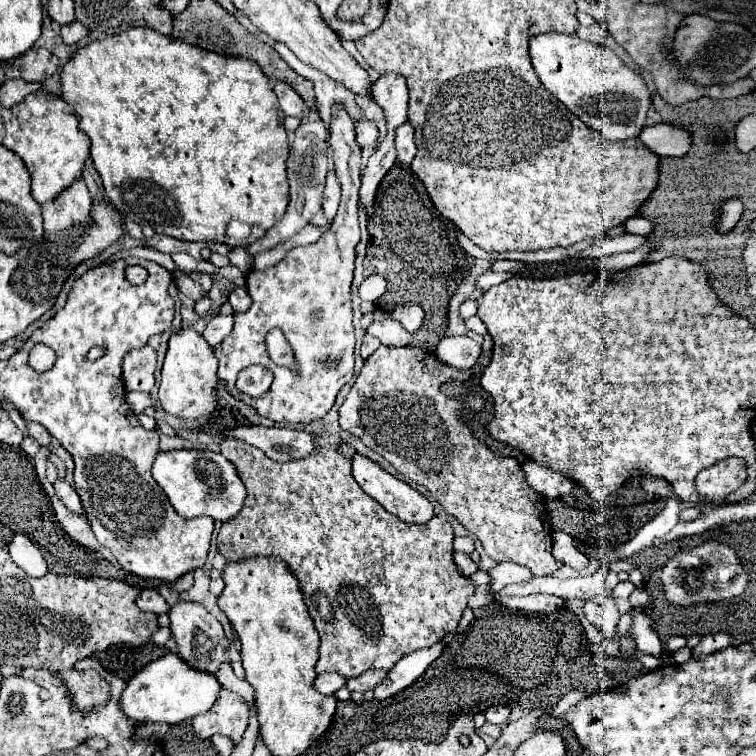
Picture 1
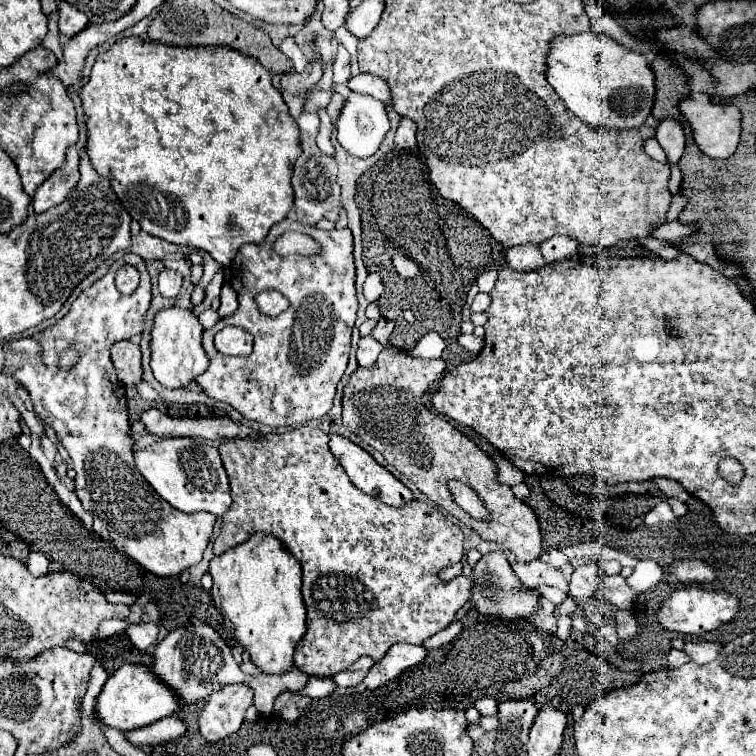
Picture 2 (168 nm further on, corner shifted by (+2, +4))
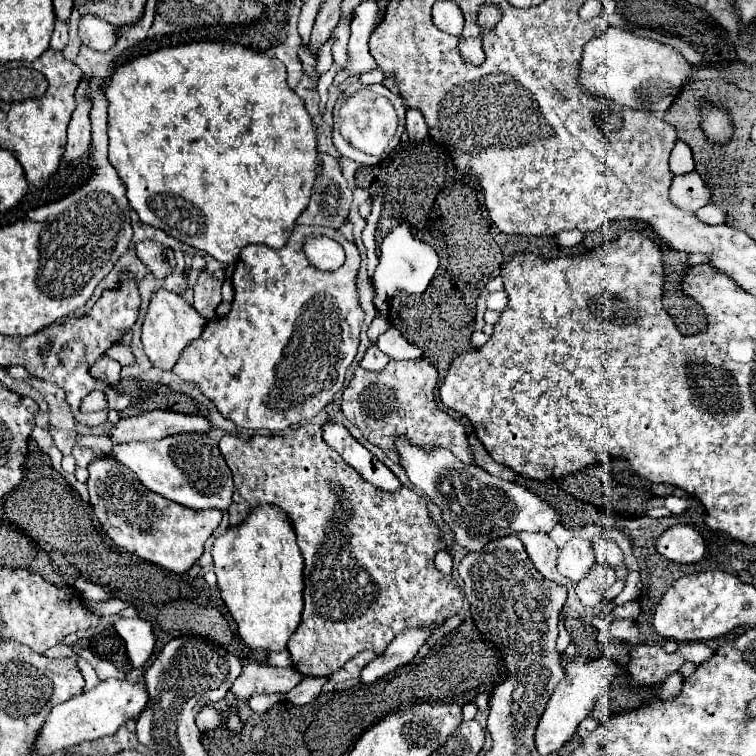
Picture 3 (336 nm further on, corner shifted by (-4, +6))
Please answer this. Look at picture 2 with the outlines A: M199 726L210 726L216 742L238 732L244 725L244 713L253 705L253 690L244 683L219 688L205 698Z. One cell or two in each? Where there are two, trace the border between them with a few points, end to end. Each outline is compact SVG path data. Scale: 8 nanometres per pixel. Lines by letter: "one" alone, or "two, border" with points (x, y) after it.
A: one

